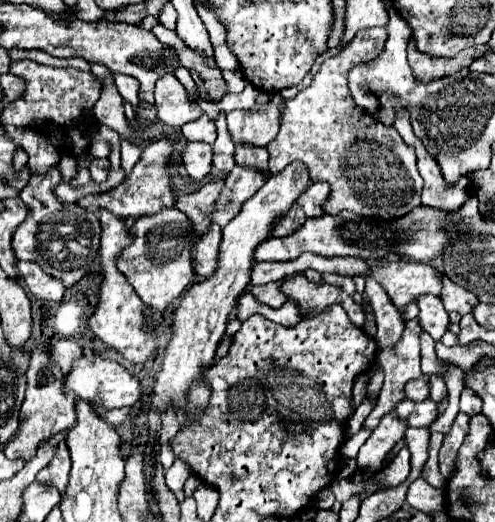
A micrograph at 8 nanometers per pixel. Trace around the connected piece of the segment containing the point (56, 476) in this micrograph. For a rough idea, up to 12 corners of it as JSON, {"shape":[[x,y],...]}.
{"shape":[[60,442],[52,462],[36,480],[66,494],[70,454]]}

